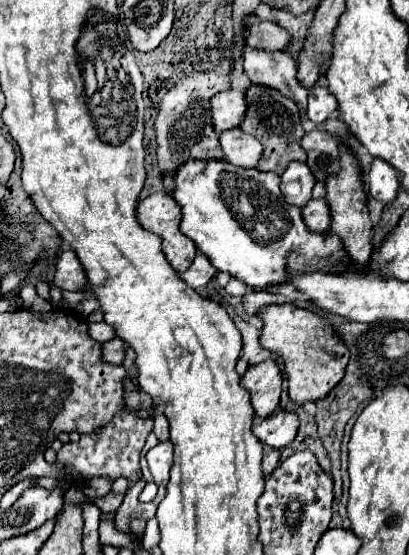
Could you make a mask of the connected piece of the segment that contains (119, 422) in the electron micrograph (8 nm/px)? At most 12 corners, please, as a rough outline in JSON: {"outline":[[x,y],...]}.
{"outline":[[122,410],[64,444],[58,464],[84,480],[142,476],[152,422]]}

